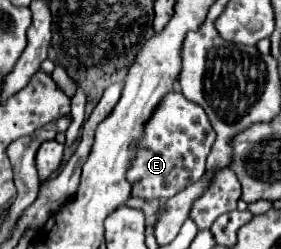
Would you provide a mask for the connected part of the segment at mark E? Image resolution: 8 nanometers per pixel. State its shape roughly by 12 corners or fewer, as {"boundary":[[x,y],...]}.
{"boundary":[[182,92],[148,118],[126,180],[164,202],[200,180],[214,130]]}

